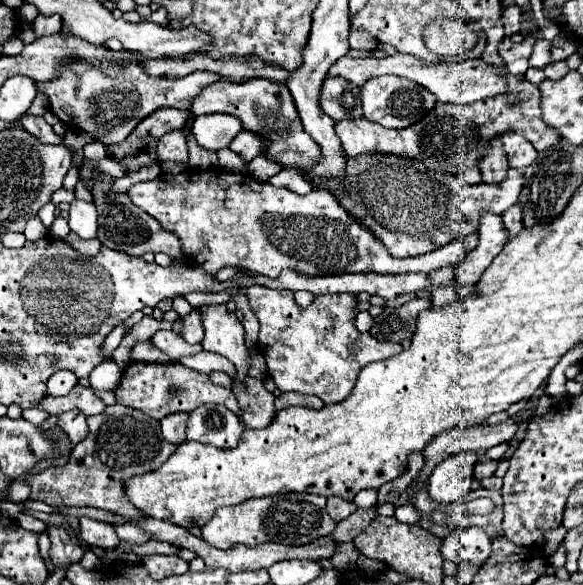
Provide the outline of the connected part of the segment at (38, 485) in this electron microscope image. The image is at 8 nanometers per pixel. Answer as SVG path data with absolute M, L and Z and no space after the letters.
M108 406L102 414L88 416L88 434L86 438L72 448L68 464L62 468L48 468L36 476L30 476L28 484L32 486L32 500L46 502L54 508L62 506L92 506L120 514L124 518L142 520L146 514L136 508L124 494L124 482L138 474L154 472L162 466L178 446L166 442L160 434L160 422L144 416L140 410L128 406Z

